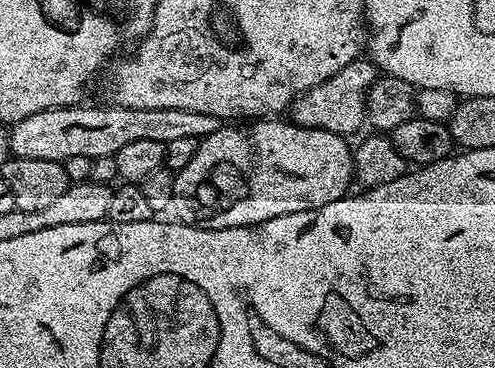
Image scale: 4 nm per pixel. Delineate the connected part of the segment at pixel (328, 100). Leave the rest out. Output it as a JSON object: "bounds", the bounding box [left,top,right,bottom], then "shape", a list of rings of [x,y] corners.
{"bounds":[289,59,377,138],"shape":[[[370,59],[354,60],[349,66],[337,70],[333,78],[325,78],[325,82],[298,96],[291,103],[289,119],[291,123],[306,128],[320,128],[344,138],[351,138],[359,127],[364,127],[367,119],[367,91],[371,89],[376,78],[377,69]]]}

